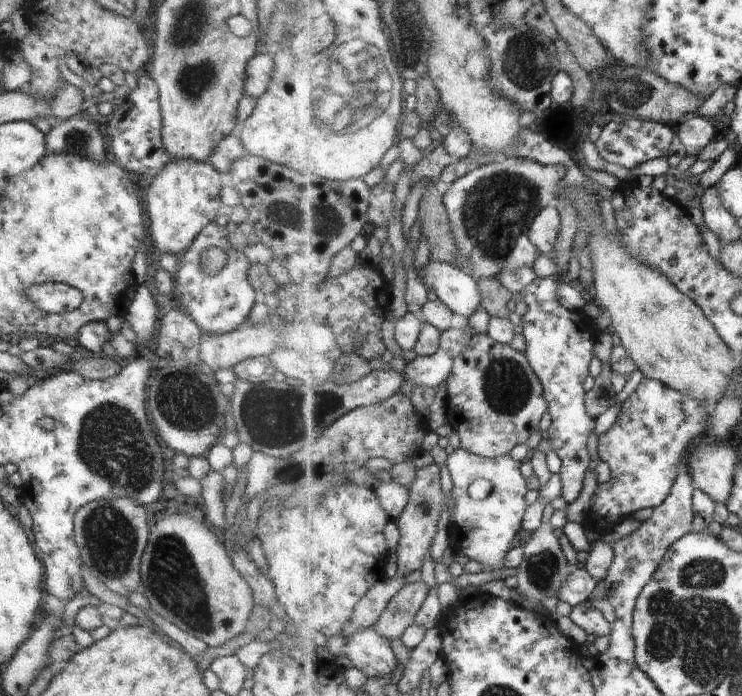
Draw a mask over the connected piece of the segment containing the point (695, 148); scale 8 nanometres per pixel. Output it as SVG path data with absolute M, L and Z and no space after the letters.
M703 116L689 117L684 120L679 128L679 136L686 146L687 153L696 157L704 152L706 146L710 146L717 136L716 126L711 119Z

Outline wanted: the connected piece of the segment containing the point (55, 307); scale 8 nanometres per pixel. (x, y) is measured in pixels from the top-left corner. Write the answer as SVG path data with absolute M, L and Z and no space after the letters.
M65 283L33 285L25 294L42 313L51 315L74 311L83 302L83 295Z

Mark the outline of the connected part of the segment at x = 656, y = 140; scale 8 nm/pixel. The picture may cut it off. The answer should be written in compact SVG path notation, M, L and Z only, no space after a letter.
M630 118L625 122L606 122L604 130L596 142L600 155L608 163L617 163L622 167L635 170L641 164L650 162L656 155L671 154L670 146L676 138L672 126L657 121Z

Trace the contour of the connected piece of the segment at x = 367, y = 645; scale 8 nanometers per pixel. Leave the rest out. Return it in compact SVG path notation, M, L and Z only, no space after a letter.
M367 627L339 645L345 650L344 661L370 678L392 675L398 668L398 656L391 641L375 627Z

